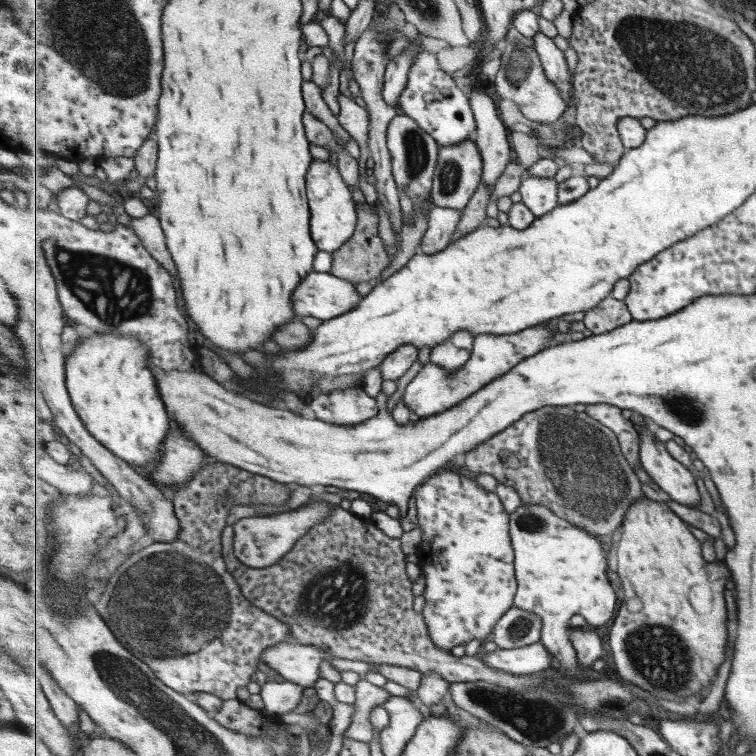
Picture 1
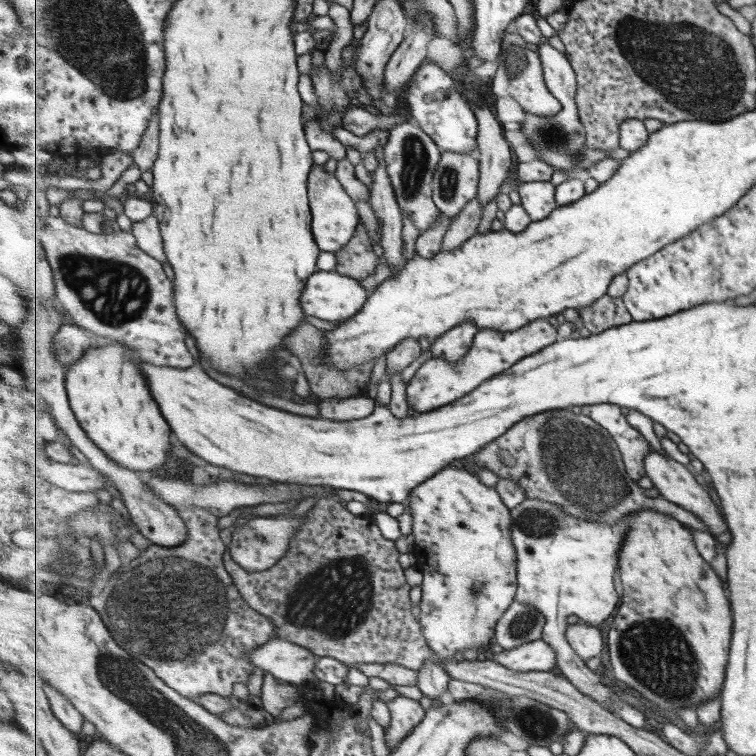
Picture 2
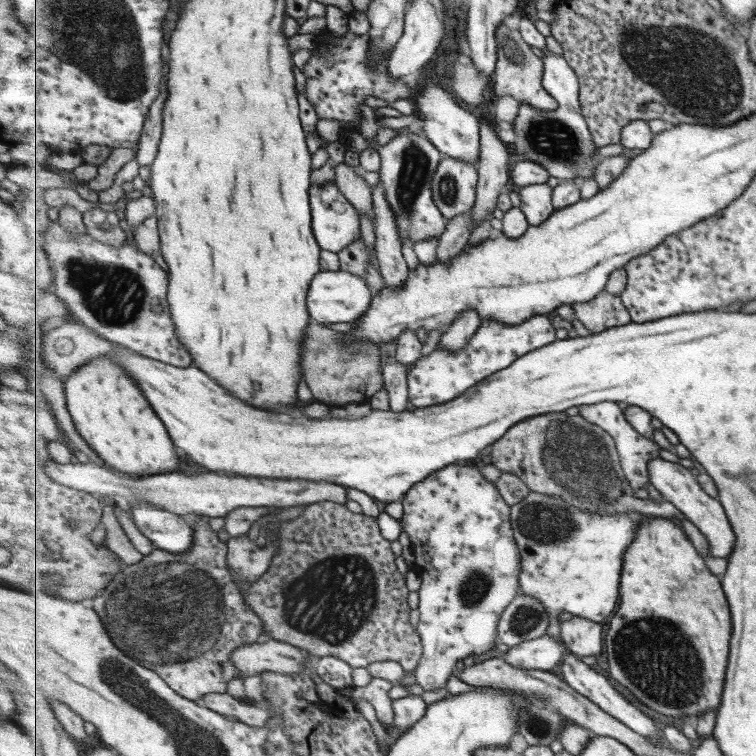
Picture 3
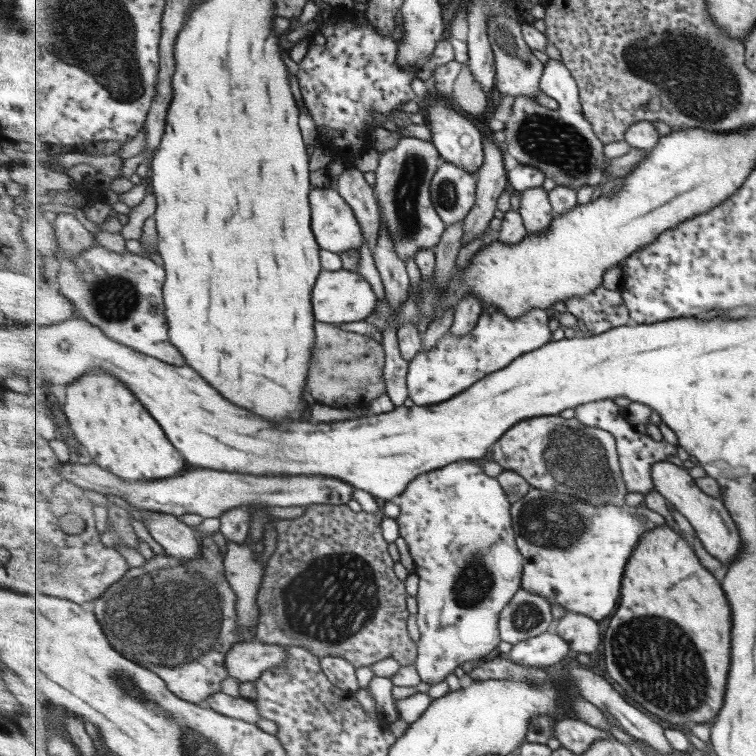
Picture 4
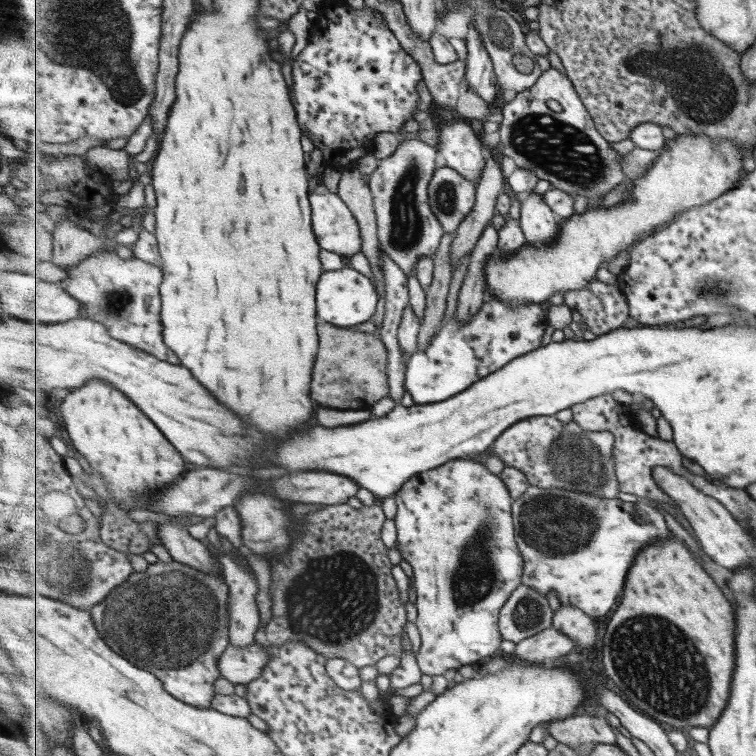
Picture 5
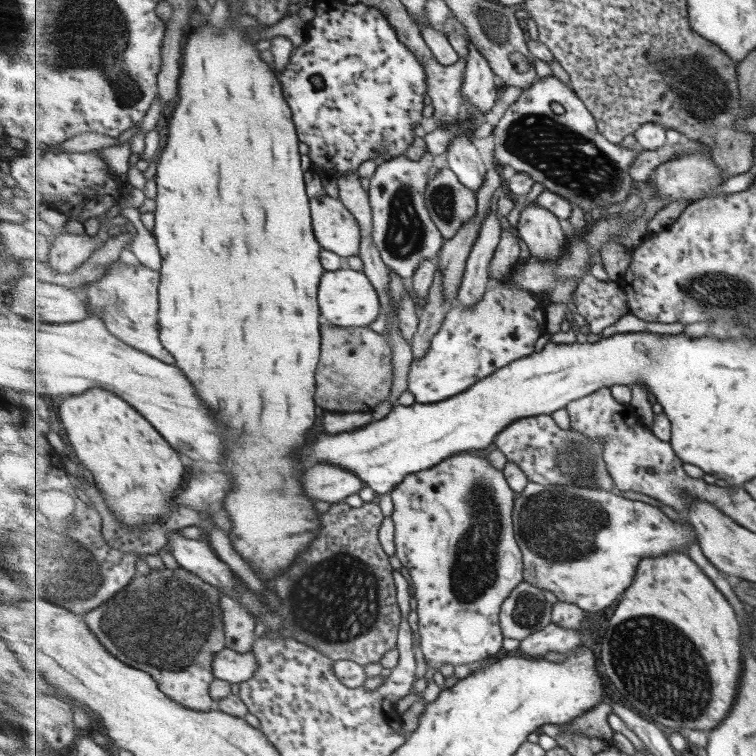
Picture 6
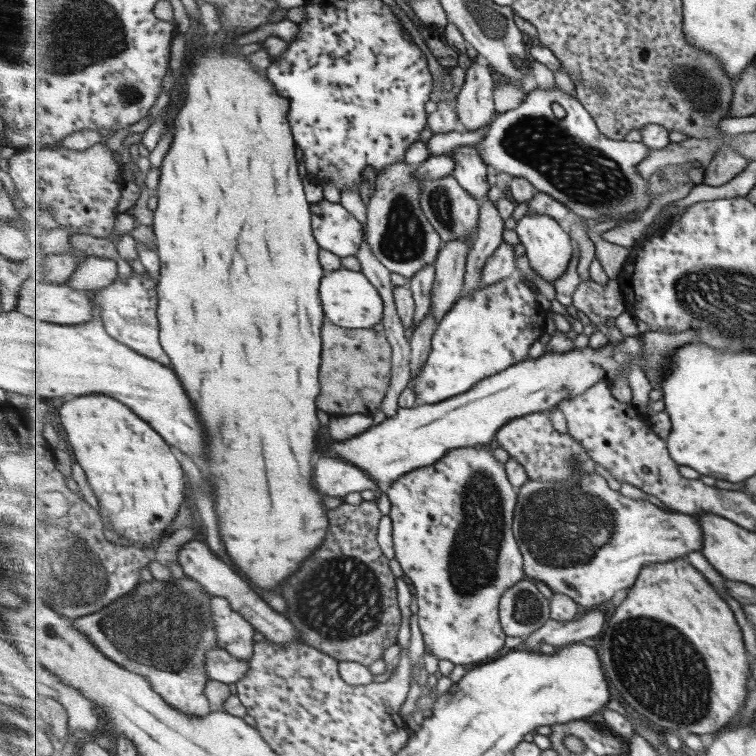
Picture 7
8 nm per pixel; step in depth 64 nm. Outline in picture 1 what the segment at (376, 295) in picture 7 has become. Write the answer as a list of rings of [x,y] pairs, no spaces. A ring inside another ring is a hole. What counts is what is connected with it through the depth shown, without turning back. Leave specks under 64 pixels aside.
[[[314,270],[301,282],[300,286],[297,287],[297,292],[293,294],[293,307],[295,307],[299,318],[310,316],[322,321],[328,321],[356,309],[363,298],[364,296],[359,294],[359,290],[357,290],[353,282],[339,278],[333,273]]]

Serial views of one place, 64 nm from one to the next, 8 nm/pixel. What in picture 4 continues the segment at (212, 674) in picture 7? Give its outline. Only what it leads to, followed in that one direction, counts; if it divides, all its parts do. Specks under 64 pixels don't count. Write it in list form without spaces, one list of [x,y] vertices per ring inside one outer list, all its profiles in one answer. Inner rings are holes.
[[[245,640],[229,649],[225,662],[229,676],[239,682],[255,682],[262,673],[273,667],[281,667],[287,661],[287,647],[281,644],[265,644],[259,640]]]

